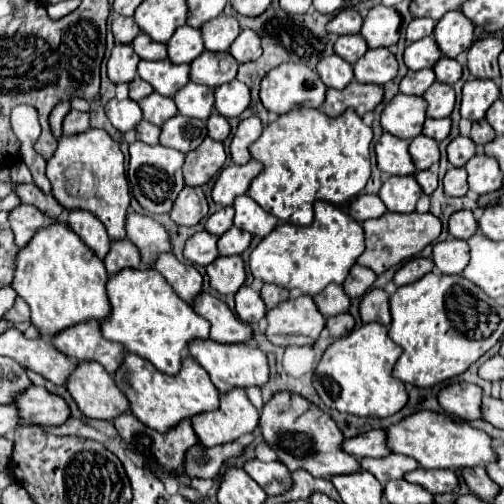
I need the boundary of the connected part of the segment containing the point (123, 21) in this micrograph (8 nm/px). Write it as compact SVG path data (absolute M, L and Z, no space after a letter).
M115 17L113 19L113 35L115 35L117 43L131 45L139 33L141 33L141 29L137 27L137 23L131 17Z

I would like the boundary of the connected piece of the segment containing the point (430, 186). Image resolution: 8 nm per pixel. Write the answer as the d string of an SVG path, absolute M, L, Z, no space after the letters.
M429 169L427 171L419 171L417 173L417 183L421 185L421 189L423 189L425 195L431 195L437 189L437 175L431 173Z

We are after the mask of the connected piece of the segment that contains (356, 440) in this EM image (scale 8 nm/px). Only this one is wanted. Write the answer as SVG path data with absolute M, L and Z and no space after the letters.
M373 429L369 433L359 433L355 437L349 437L341 443L345 451L357 459L363 457L385 457L391 451L385 447L385 431L383 429Z

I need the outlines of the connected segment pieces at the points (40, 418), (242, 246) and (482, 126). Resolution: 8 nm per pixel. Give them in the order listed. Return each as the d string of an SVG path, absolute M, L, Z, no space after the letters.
M37 385L25 389L25 393L13 401L13 407L21 413L21 421L31 425L63 425L69 419L67 403Z
M231 227L219 239L219 255L241 255L251 243L251 233L245 233L237 227Z
M483 119L483 121L473 123L469 137L471 137L477 145L485 145L485 143L489 143L489 141L495 137L495 131L493 131L493 127Z

